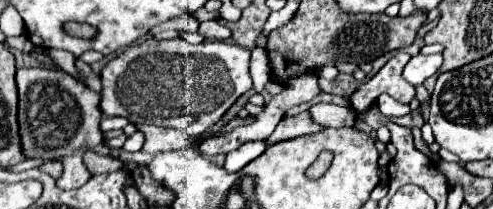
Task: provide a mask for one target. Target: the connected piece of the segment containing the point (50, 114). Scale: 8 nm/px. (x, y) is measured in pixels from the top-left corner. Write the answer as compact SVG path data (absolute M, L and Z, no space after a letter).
M19 68L17 70L17 88L19 88L19 132L21 132L21 142L23 142L23 152L29 158L53 158L61 156L63 158L63 184L58 187L63 190L73 190L83 186L91 174L85 168L81 156L89 146L97 146L103 142L103 132L99 128L101 122L101 96L93 92L91 88L83 86L75 78L71 78L63 70L49 70L49 68Z

